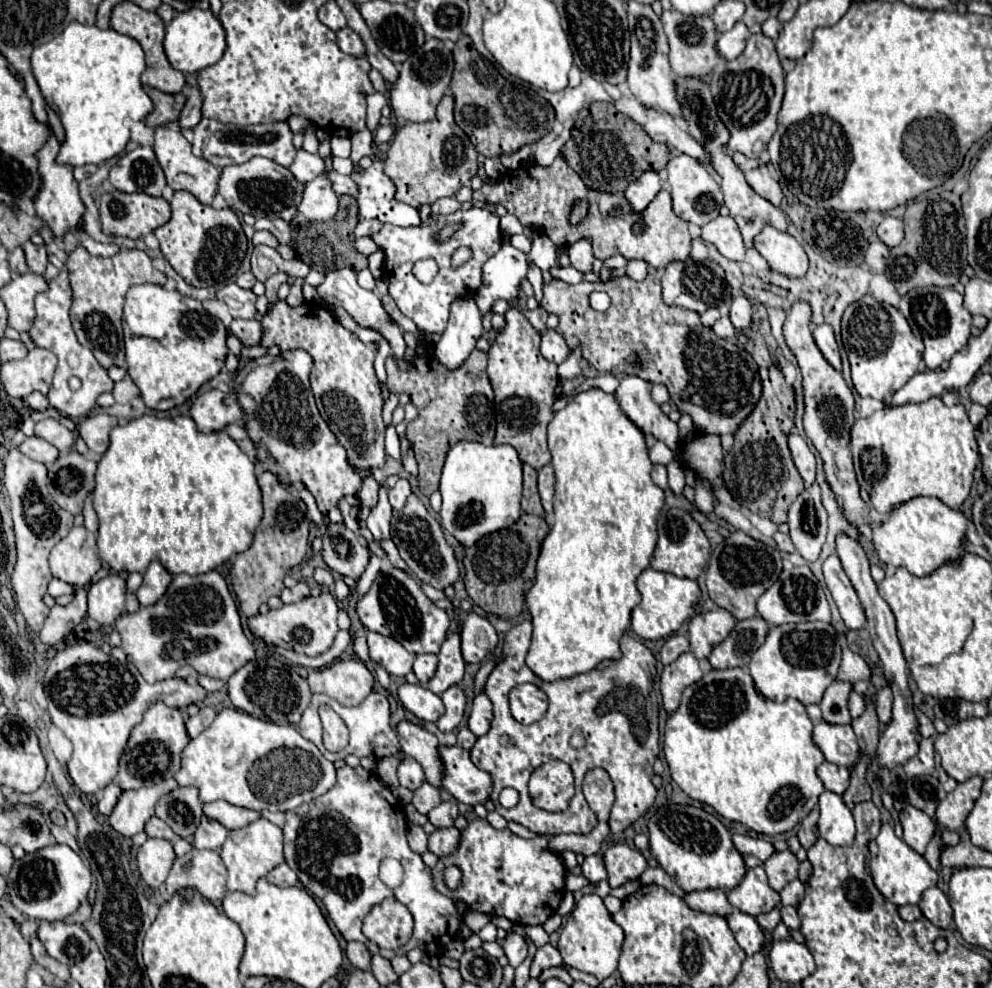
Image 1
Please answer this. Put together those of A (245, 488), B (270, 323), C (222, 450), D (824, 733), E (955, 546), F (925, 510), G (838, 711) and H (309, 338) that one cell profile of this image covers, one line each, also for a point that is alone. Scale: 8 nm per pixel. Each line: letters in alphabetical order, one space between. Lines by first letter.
A C
B H
D
E F
G

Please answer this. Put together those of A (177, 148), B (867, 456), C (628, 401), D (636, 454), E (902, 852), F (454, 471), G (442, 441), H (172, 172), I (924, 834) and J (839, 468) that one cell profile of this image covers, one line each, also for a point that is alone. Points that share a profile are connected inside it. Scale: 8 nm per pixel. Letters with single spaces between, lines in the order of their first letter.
A H
B
C
D
E
F
G
I
J

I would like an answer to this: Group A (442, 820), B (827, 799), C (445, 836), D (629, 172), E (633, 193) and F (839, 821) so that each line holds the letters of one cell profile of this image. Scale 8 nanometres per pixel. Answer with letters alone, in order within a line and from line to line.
A
B F
C
D
E

